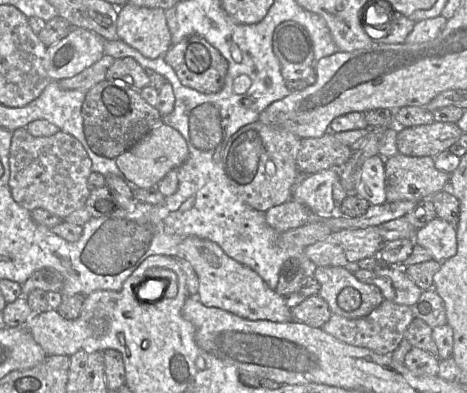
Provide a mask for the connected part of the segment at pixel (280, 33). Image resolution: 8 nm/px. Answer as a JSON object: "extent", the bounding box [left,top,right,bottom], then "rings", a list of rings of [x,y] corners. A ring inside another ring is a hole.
{"extent":[272,20,315,81],"rings":[[[291,20],[279,24],[274,30],[272,43],[286,81],[305,80],[315,69],[313,42],[302,25]]]}

